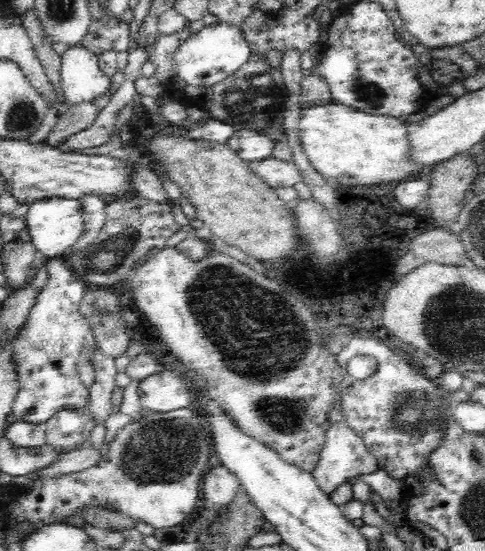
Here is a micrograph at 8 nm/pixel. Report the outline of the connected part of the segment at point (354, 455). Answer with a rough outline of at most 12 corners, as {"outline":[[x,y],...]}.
{"outline":[[329,413],[327,441],[312,476],[331,499],[350,477],[378,466],[344,422]]}

